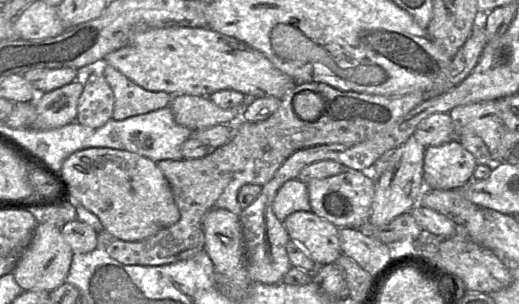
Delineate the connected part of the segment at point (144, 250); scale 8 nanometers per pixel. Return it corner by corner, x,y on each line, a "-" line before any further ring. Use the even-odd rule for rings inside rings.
309,82
296,84
281,98
278,109
266,120
258,122
242,121
229,142
196,159
162,160
157,163
159,169
167,179
174,200
179,209
180,218
173,225
163,228
155,235
136,242
123,241
109,232
102,230
97,236
97,248
105,251
110,257
126,265
161,266
192,258
205,247
204,217
212,209
220,208
239,215
243,210
237,199
239,189
245,184
256,184
261,187
275,174
281,164
293,153
300,149
322,144
352,145
363,142
377,133
385,130
408,112
421,104
426,94
421,91
404,95
375,95
355,91
342,91
323,82
-
301,91
313,91
319,94
325,104
323,114
314,122
300,119
293,109
293,98

